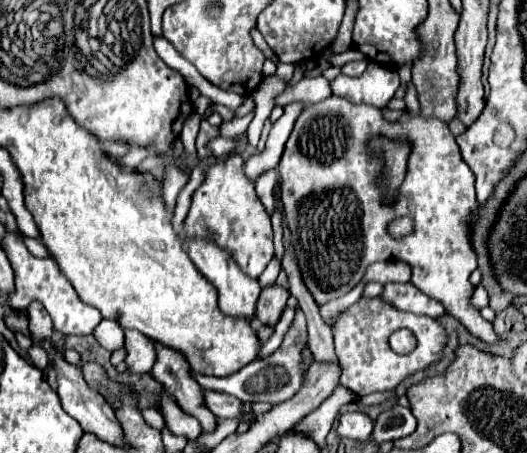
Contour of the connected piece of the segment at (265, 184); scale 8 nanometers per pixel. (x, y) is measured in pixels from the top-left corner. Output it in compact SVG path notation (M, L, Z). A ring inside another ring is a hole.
M269 169L263 175L257 177L255 181L255 190L261 203L267 205L269 213L273 213L273 187L277 183L277 169Z

